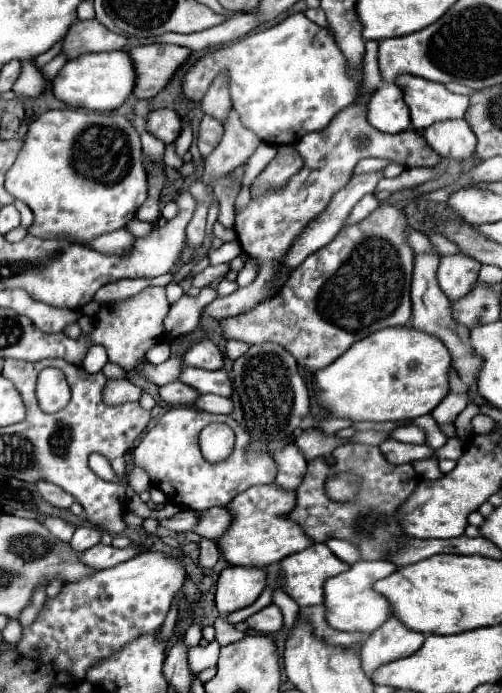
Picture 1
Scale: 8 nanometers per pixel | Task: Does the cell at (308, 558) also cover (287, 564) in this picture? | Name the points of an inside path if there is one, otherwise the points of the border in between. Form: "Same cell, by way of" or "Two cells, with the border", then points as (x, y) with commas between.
Same cell, by way of (299, 569)

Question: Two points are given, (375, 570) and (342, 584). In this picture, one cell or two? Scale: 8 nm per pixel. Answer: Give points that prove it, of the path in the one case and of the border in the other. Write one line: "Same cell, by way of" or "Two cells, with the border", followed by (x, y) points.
Same cell, by way of (360, 579)

